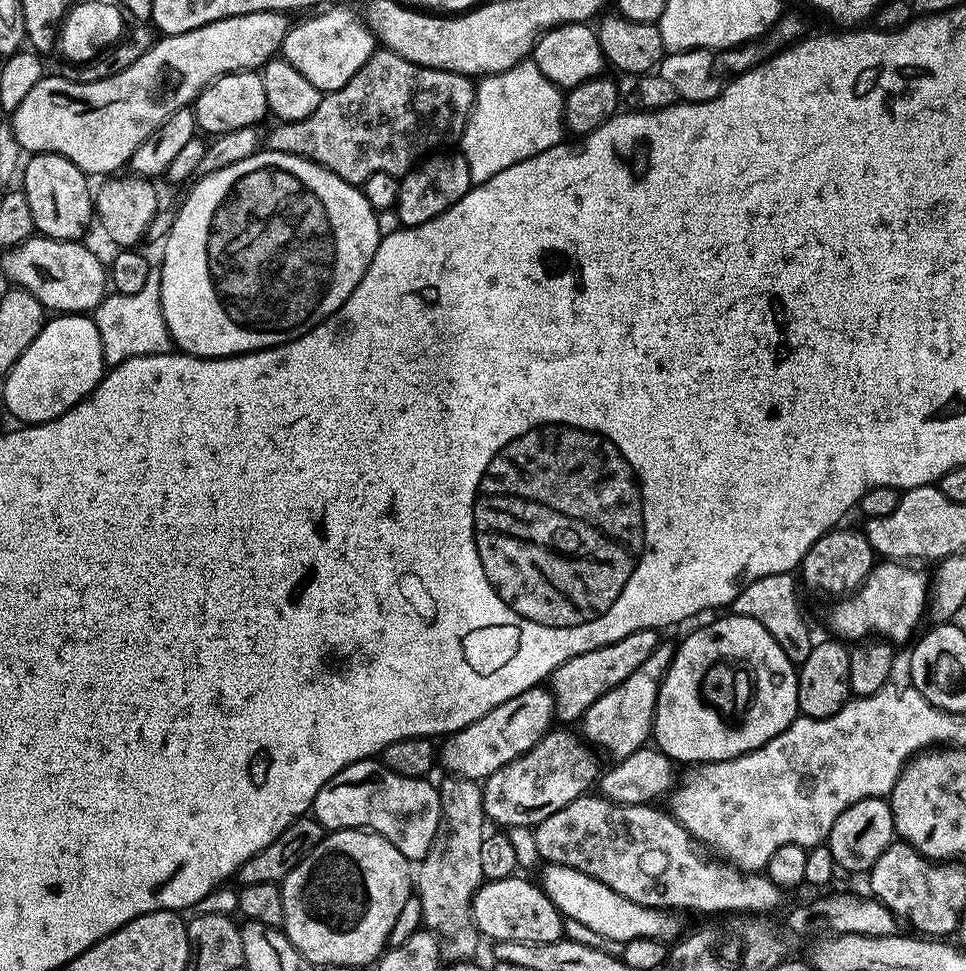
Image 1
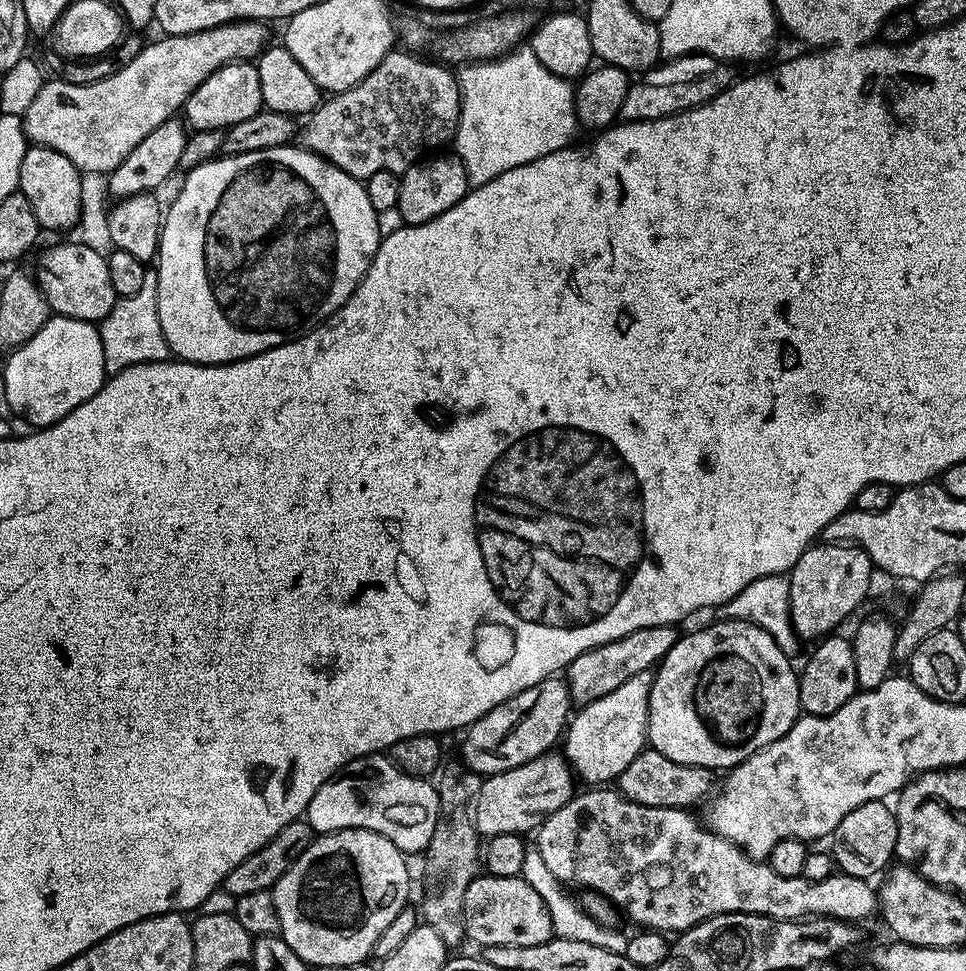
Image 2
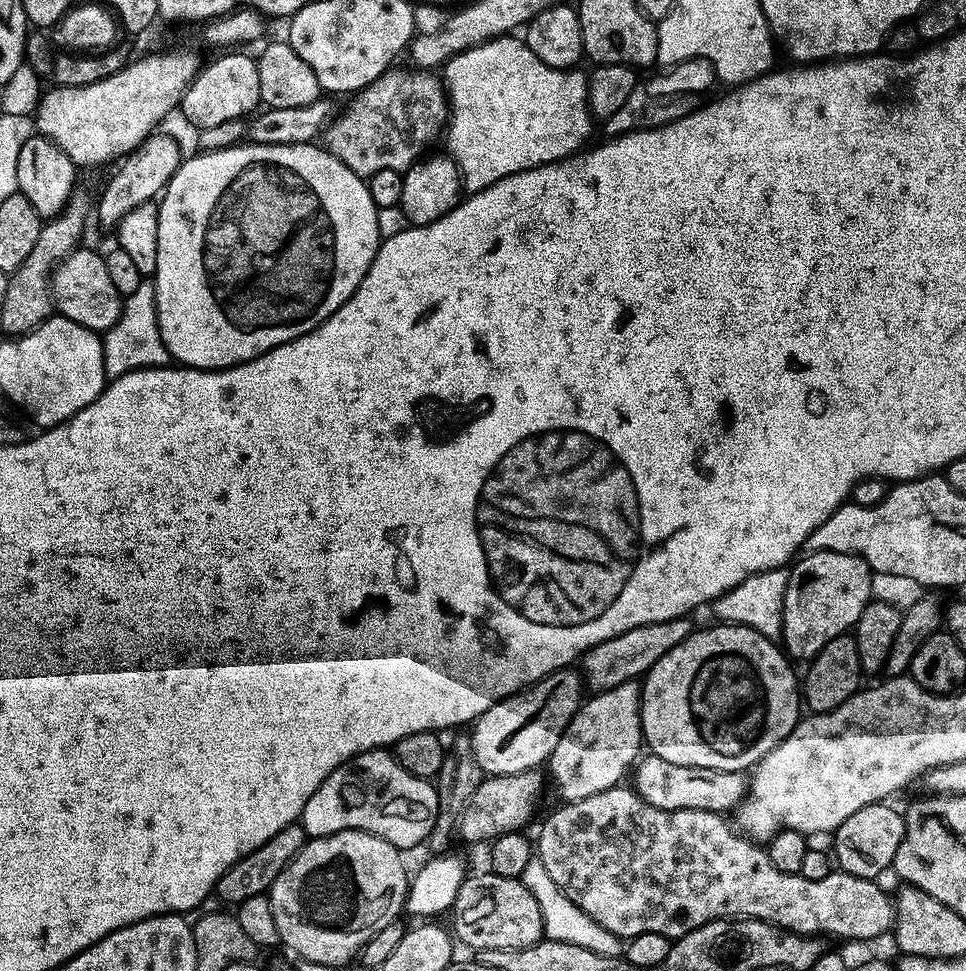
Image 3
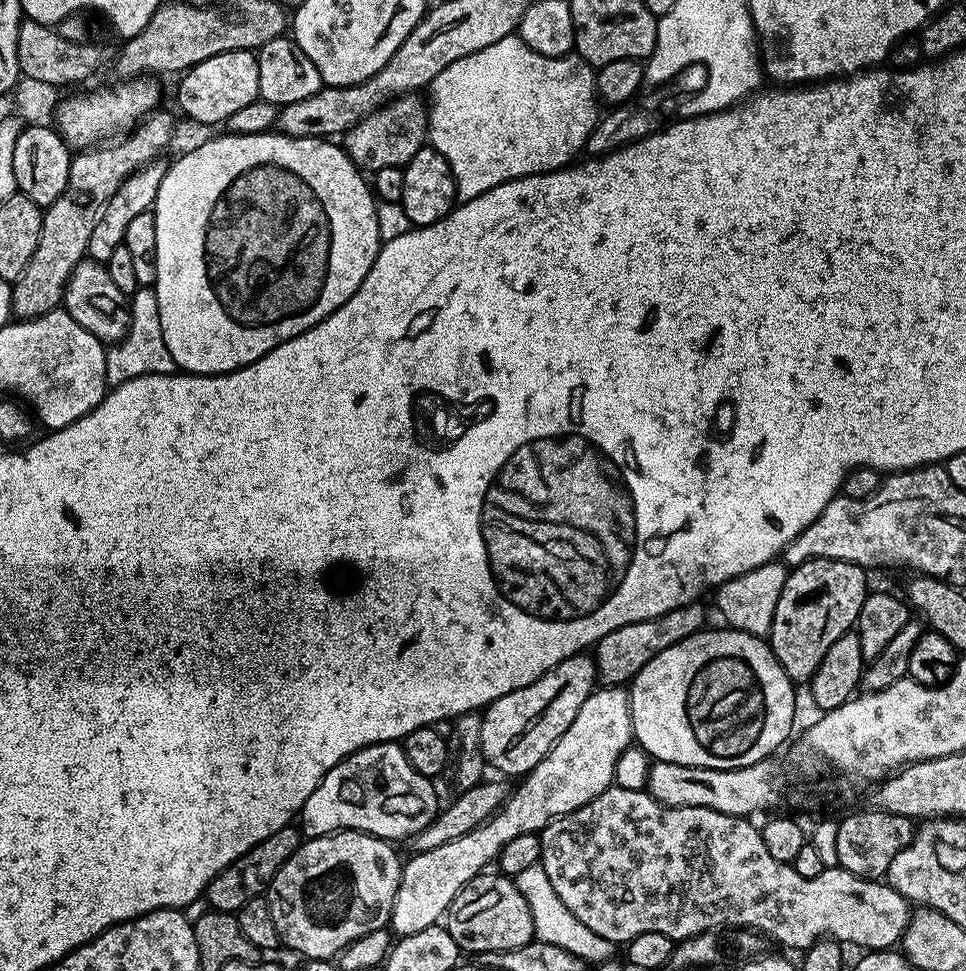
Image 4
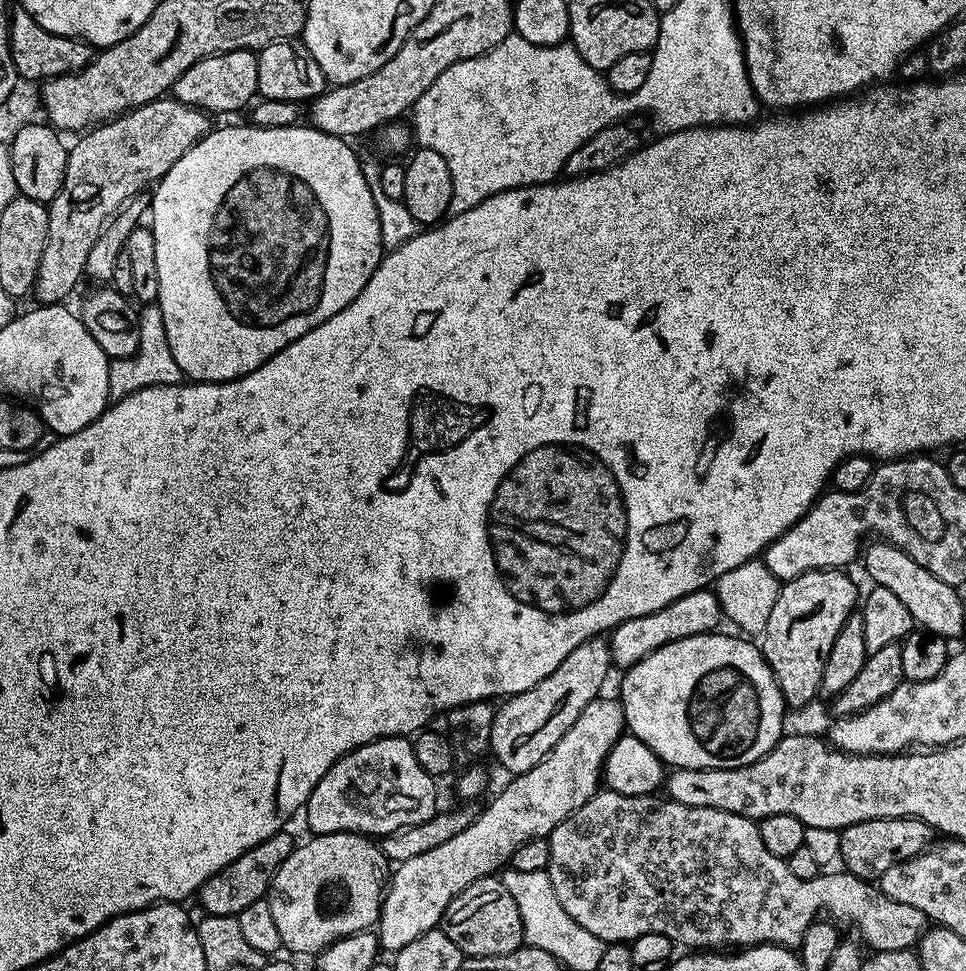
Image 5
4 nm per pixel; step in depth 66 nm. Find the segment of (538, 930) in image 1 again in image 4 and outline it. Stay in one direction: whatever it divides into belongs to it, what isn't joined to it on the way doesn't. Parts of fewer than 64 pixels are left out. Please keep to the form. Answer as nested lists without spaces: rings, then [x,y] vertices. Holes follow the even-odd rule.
[[[483,872],[467,883],[455,896],[446,913],[444,926],[465,953],[476,955],[518,949],[535,939],[530,906],[515,881],[498,872],[490,873]]]

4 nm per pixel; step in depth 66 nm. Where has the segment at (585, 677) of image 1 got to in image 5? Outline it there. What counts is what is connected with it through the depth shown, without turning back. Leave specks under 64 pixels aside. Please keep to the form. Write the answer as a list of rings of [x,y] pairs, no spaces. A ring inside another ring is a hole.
[[[708,588],[694,590],[670,602],[670,606],[662,606],[662,610],[654,610],[654,614],[642,614],[642,618],[630,618],[611,629],[607,641],[613,665],[620,670],[633,668],[635,664],[642,662],[642,658],[654,654],[670,642],[678,642],[682,638],[690,638],[703,632],[717,631],[721,627],[720,622],[722,623],[722,613],[715,591]]]

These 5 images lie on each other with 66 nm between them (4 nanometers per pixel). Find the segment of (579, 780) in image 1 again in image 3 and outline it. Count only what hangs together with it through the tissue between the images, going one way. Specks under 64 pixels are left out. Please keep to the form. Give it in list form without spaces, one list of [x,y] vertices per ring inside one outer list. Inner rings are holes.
[[[531,768],[518,774],[502,774],[501,776],[485,775],[482,786],[474,790],[474,798],[460,812],[456,822],[455,835],[460,836],[468,844],[476,844],[479,840],[491,842],[507,832],[519,832],[527,829],[532,820],[532,811],[546,788],[546,776],[540,768]]]

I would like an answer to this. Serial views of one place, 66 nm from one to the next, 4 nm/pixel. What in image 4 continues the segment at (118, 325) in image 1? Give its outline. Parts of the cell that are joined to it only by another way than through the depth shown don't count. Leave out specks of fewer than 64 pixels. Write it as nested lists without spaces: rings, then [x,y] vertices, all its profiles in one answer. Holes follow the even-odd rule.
[[[141,286],[130,297],[130,326],[121,340],[116,341],[105,351],[106,374],[104,379],[109,389],[122,386],[122,382],[130,382],[134,378],[142,378],[146,374],[173,375],[177,371],[174,358],[170,358],[170,350],[166,350],[166,338],[162,338],[162,318],[158,318],[158,298],[151,287]]]

